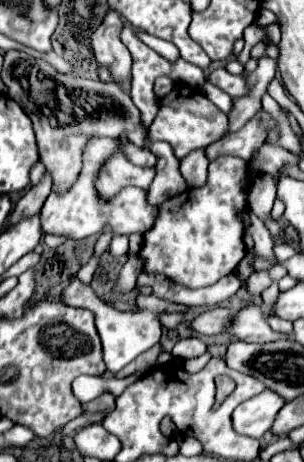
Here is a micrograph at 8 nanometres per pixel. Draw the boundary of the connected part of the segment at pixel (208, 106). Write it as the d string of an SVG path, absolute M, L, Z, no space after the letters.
M177 84L167 96L161 98L159 102L159 112L153 120L153 124L149 126L149 140L157 142L169 142L175 156L181 158L185 154L189 154L191 150L197 148L205 148L217 140L221 140L227 132L229 126L229 118L225 112L221 112L209 98L205 98L205 94L199 88L189 88L185 84Z

